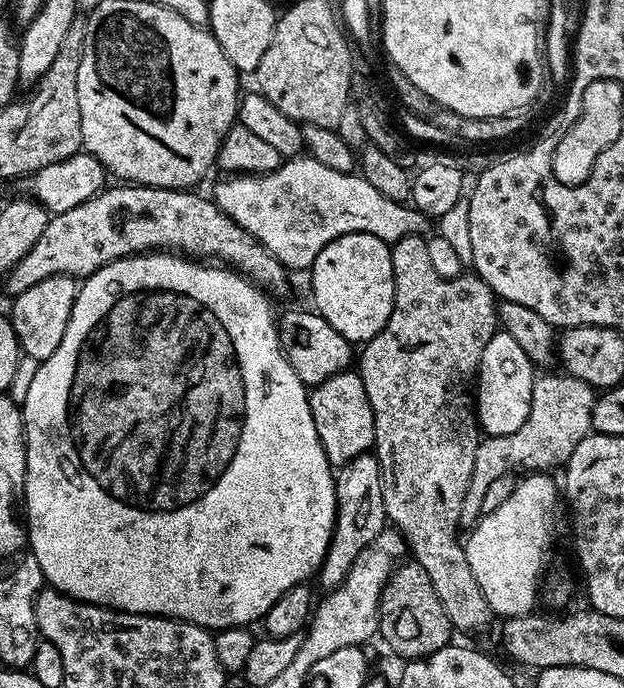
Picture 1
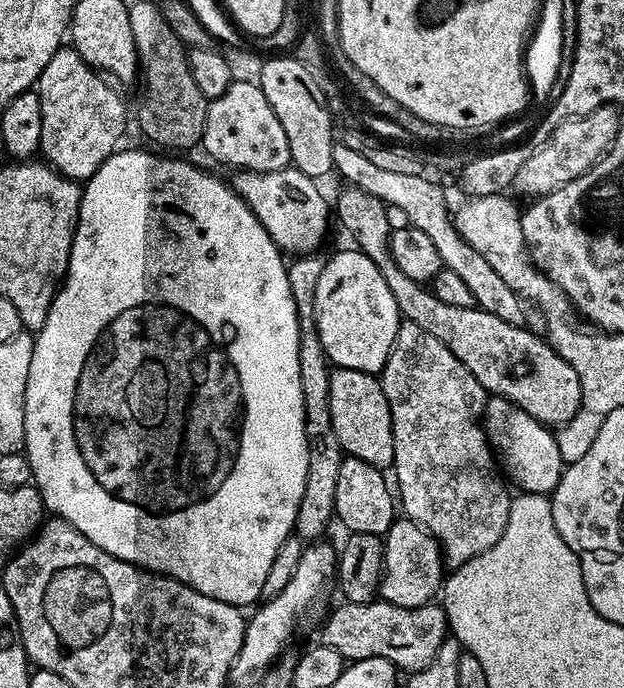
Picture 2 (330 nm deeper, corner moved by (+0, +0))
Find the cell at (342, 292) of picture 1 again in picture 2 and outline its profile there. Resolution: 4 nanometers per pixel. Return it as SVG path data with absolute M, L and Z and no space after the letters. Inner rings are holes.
M351 251L336 252L324 261L318 290L314 290L316 333L335 367L379 374L394 346L394 334L398 334L402 317L378 266L365 252Z

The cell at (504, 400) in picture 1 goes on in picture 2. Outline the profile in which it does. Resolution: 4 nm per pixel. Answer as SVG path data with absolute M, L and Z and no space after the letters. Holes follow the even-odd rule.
M492 396L485 403L482 427L503 473L520 485L521 491L547 495L556 488L566 465L558 450L555 433L547 425L538 423L509 400Z

